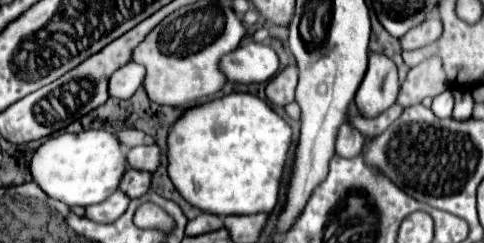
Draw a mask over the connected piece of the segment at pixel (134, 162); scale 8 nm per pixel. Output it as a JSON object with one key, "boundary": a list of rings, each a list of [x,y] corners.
{"boundary":[[[152,144],[152,146],[136,146],[136,148],[128,150],[126,160],[128,160],[130,168],[154,172],[158,168],[158,162],[160,162],[160,150],[158,150],[156,144]]]}

